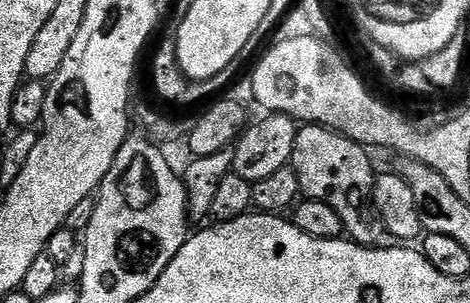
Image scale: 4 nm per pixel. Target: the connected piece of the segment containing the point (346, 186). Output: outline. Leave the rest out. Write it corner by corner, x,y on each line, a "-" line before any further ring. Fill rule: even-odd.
306,124
296,136
291,163
300,176
300,188
306,198
328,204
340,216
342,229
359,246
377,247
384,238
384,227
374,208
374,180
376,169
370,163
367,147
338,134
326,126

